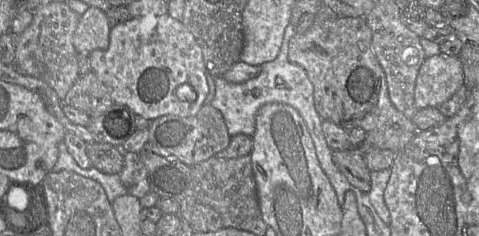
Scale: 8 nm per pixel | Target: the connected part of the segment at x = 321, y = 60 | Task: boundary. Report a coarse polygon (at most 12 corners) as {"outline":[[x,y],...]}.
{"outline":[[364,17],[316,18],[289,41],[323,120],[401,151],[390,100]]}

